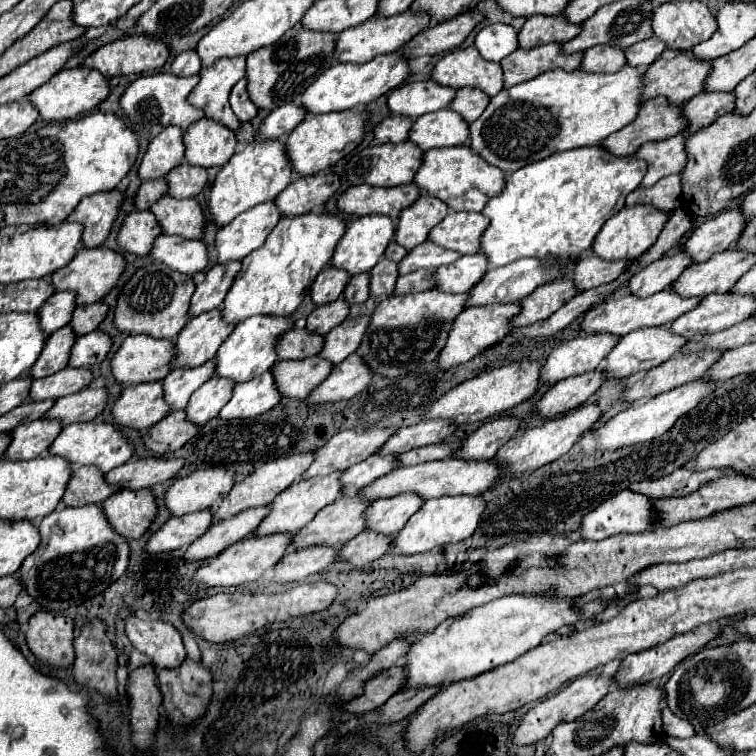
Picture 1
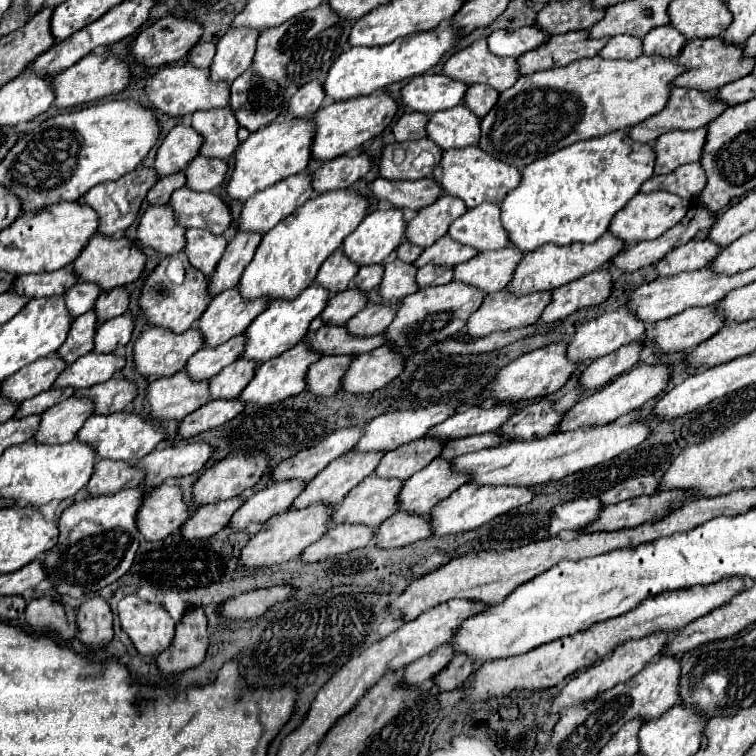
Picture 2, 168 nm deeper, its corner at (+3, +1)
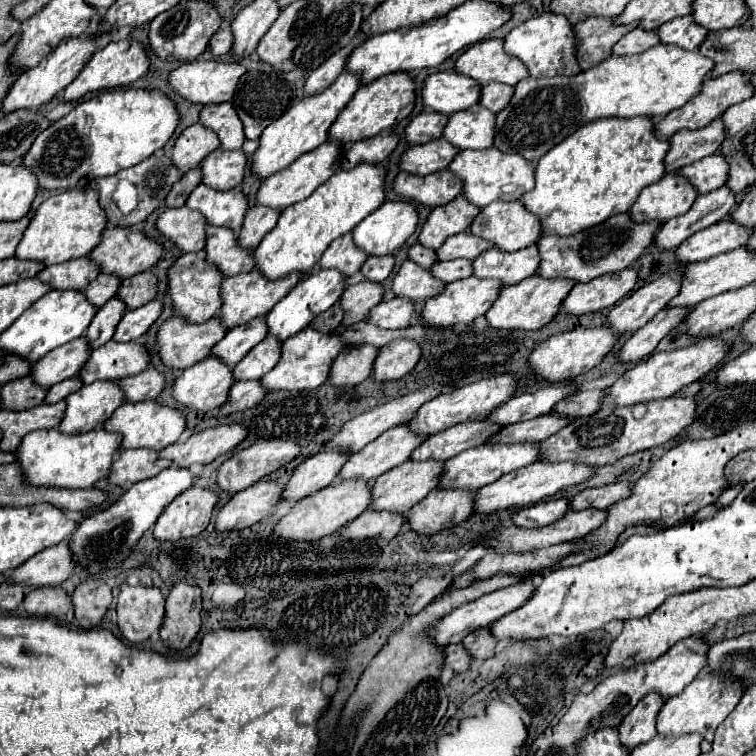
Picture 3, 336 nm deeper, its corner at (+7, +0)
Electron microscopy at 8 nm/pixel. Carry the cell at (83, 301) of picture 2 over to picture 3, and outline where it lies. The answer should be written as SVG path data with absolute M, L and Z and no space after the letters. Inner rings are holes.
M100 273L94 283L90 283L86 287L86 297L90 303L94 303L96 307L102 307L108 299L112 299L116 293L118 293L118 287L120 287L120 279L116 275L108 275L108 273Z

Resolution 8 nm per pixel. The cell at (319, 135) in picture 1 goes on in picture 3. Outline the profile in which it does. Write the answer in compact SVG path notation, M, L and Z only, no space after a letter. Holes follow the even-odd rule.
M396 71L394 75L374 79L374 83L366 83L366 87L360 87L352 97L352 101L346 105L346 109L338 115L338 119L330 127L330 139L338 139L344 145L350 145L354 141L388 131L402 119L406 119L412 113L414 105L416 105L416 83L410 73Z

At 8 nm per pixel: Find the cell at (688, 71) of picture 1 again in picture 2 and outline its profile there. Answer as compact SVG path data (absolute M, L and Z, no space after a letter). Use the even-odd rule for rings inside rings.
M696 38L690 40L684 48L682 54L676 60L682 68L686 68L678 78L674 78L672 86L686 86L686 88L696 88L702 92L714 92L722 88L728 82L734 82L742 76L748 76L754 66L754 58L744 60L742 50L736 44L724 44L720 38Z

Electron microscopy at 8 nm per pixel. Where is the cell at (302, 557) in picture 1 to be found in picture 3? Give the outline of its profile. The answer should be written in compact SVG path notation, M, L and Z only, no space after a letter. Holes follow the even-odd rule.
M368 509L364 515L346 525L344 537L350 539L394 539L402 525L406 525L406 513Z

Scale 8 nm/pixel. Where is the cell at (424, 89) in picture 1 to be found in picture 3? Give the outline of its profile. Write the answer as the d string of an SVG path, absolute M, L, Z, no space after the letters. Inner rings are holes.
M456 71L434 73L424 81L422 99L428 109L448 109L438 111L442 115L452 115L454 109L464 111L480 101L482 85L472 77L462 77Z

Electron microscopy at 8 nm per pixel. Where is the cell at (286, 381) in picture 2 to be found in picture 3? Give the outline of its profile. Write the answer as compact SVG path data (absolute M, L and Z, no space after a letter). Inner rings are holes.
M312 327L302 329L298 335L292 335L290 339L284 341L282 345L282 357L278 361L278 365L266 373L260 381L268 391L278 391L278 389L286 389L286 391L308 391L308 389L316 389L322 383L326 383L328 375L330 375L330 367L332 361L338 357L338 353L344 349L346 345L340 343L338 335L334 333L320 333Z

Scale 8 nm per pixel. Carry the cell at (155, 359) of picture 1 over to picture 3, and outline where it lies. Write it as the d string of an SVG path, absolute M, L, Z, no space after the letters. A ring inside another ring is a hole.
M170 317L158 331L158 349L164 365L186 369L212 355L212 347L224 337L216 317L206 323L188 323L184 317Z

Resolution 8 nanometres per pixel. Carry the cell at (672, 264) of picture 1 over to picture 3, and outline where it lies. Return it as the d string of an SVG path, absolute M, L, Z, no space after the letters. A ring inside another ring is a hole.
M724 219L716 225L710 225L694 235L690 235L678 249L676 259L682 263L694 263L710 259L718 253L744 247L754 229L738 227L734 219Z

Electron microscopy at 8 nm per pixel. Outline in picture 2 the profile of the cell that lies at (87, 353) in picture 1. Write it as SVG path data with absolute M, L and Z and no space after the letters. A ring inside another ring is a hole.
M122 314L118 318L112 318L104 324L98 326L96 334L94 334L94 350L92 352L102 352L102 354L110 354L120 346L126 346L130 340L134 328L134 318L130 314Z

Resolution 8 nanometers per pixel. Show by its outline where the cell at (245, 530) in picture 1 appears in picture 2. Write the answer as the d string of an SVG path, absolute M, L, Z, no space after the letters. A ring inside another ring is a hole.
M286 480L286 482L276 482L274 486L266 486L264 490L256 492L250 500L246 500L238 512L228 522L230 532L242 532L248 528L252 522L266 522L274 514L284 512L294 498L304 490L304 482L298 480Z

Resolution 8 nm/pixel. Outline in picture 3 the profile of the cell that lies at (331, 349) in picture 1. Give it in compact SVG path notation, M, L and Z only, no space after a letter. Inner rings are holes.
M394 297L390 301L382 301L380 305L376 305L370 311L368 321L372 321L382 329L404 329L410 325L412 315L414 315L414 301Z

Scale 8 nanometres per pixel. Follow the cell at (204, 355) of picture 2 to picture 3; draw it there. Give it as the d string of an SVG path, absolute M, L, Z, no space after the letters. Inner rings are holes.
M262 315L258 319L252 319L250 323L244 323L242 327L234 327L234 331L228 331L226 337L212 349L212 355L234 367L264 337L266 337L266 317Z

